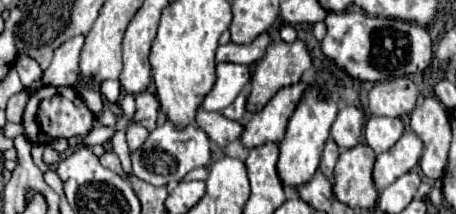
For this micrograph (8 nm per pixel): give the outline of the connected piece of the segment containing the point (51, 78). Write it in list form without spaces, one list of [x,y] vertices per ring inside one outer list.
[[[76,35],[68,39],[66,43],[62,43],[56,49],[50,67],[44,71],[42,83],[44,85],[74,85],[80,77],[78,61],[80,61],[82,45],[84,45],[84,35]]]

